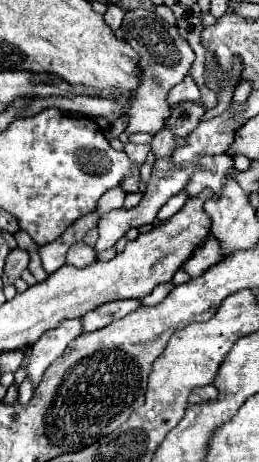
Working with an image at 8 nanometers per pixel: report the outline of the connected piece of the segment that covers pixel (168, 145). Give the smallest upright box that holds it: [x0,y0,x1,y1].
[150,129,176,159]

